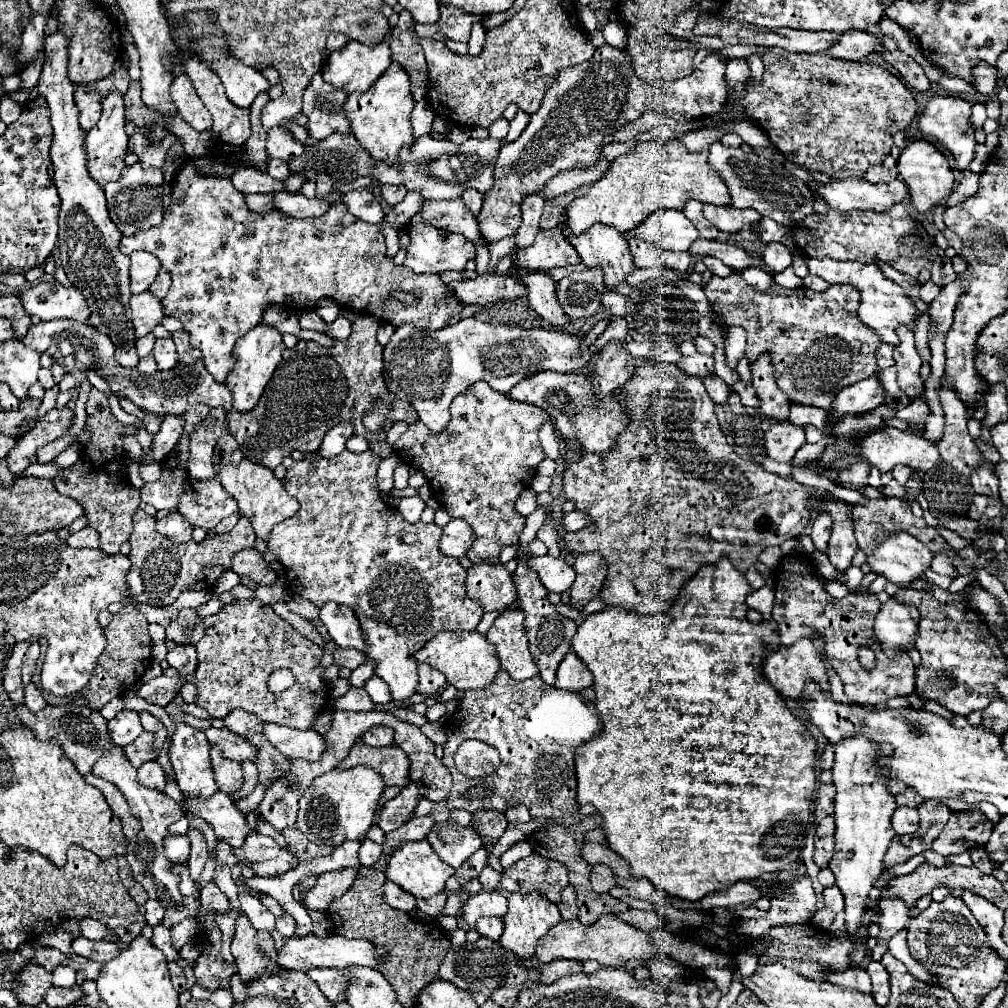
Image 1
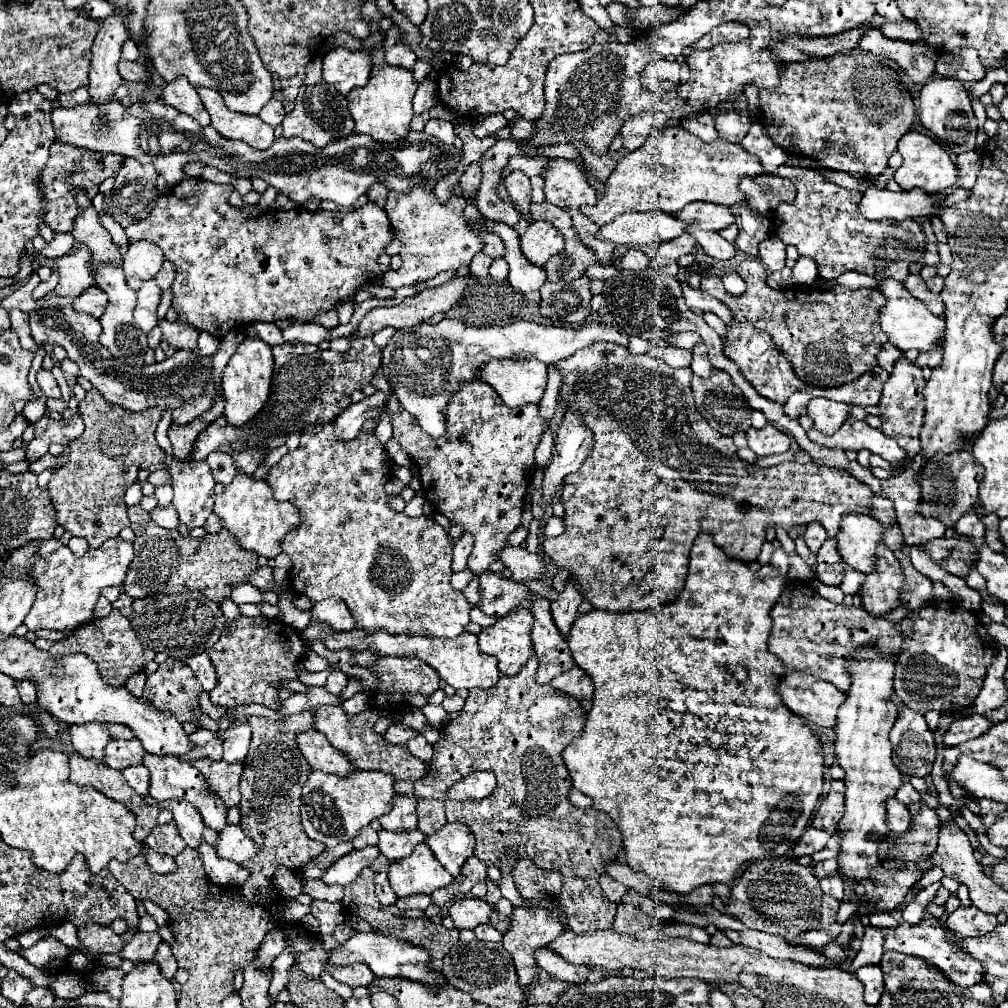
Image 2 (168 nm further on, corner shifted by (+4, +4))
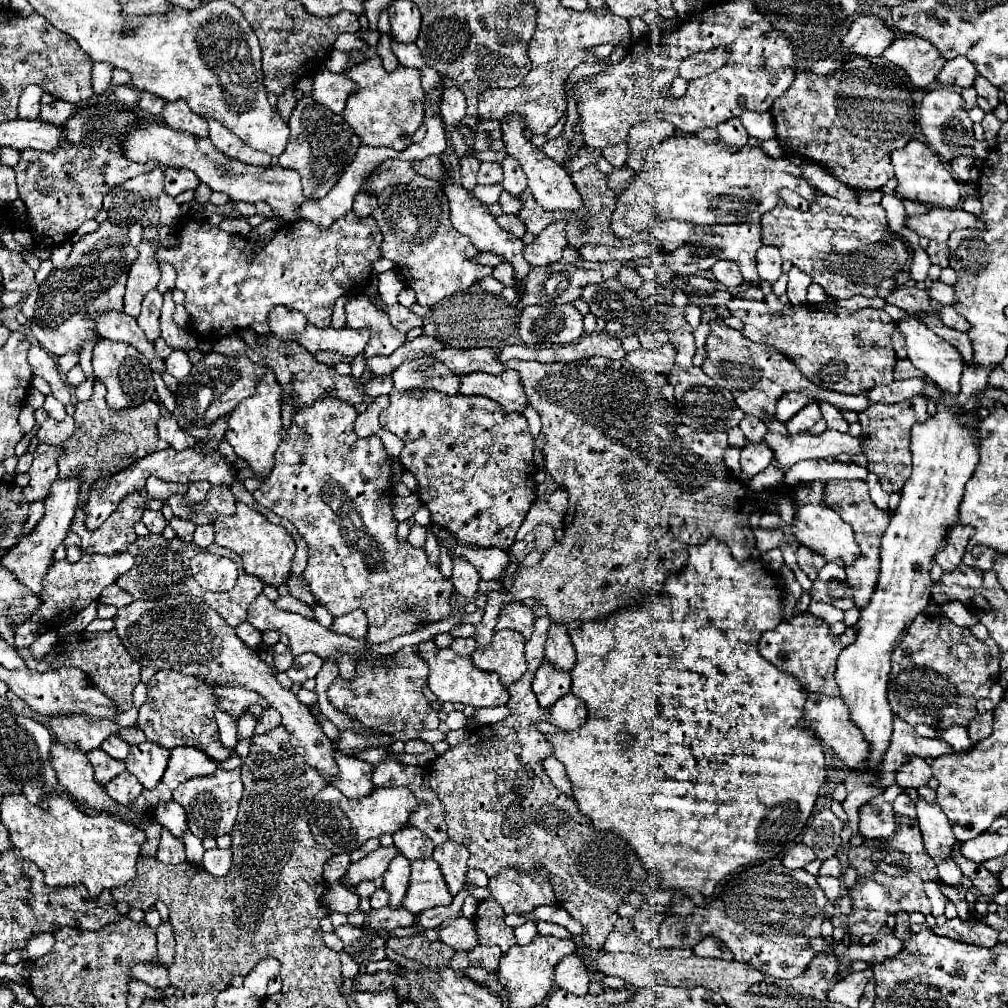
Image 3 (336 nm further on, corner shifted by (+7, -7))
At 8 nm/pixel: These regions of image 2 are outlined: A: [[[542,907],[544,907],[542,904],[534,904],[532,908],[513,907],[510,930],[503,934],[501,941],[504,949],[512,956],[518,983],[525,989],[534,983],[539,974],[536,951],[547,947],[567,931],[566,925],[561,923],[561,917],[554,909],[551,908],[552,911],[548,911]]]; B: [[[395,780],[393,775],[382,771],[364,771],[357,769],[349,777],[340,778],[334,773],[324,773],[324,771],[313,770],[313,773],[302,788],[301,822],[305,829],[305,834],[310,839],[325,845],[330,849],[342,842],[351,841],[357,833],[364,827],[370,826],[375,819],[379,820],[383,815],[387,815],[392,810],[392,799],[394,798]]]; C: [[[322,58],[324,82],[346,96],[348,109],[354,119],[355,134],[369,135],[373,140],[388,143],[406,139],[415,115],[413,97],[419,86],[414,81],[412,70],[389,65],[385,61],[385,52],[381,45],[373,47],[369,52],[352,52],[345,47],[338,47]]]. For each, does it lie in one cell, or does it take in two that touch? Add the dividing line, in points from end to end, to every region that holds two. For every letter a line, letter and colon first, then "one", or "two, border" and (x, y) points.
A: one
B: one
C: two, border (369, 52), (371, 68), (367, 81), (363, 86), (355, 87), (346, 96)

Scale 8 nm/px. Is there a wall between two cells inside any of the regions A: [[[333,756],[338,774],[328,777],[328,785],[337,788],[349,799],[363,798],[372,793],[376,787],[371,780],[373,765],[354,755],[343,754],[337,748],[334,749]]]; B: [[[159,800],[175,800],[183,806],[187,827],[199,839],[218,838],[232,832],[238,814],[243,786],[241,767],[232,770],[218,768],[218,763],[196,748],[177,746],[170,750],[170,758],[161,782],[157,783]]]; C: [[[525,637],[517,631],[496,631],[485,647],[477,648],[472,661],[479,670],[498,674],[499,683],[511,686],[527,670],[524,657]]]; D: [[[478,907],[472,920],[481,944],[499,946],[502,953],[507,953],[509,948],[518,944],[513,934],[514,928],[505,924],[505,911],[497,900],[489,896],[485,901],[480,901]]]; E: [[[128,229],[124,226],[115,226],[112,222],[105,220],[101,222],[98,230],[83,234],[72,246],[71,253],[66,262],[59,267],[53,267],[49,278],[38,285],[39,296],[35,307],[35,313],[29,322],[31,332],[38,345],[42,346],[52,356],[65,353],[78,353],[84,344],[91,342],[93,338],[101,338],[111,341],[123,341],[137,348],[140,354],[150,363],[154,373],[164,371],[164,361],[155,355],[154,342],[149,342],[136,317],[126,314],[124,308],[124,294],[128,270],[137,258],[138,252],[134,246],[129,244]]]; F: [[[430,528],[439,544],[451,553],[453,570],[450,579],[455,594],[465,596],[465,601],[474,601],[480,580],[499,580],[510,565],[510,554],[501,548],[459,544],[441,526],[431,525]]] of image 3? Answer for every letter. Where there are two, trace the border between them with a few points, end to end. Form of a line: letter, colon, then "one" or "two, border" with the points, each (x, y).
A: one
B: two, border (218, 769), (208, 775), (191, 777), (183, 781), (171, 793), (172, 798)
C: one
D: one
E: two, border (122, 311), (116, 309), (103, 310), (95, 318), (95, 331), (98, 335)
F: two, border (452, 557), (462, 555), (476, 570), (481, 579)

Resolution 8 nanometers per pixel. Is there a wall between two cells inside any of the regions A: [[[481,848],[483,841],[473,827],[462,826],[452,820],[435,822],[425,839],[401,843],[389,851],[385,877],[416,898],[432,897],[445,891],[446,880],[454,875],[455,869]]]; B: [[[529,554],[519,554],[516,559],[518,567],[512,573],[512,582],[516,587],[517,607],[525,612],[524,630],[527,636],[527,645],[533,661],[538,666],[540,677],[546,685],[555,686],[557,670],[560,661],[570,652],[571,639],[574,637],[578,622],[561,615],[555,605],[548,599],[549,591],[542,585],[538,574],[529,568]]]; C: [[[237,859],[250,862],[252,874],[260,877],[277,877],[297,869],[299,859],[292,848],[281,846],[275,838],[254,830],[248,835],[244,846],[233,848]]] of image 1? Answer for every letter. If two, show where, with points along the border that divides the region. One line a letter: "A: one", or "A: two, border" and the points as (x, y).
A: two, border (425, 837), (432, 849), (454, 869)
B: one
C: one

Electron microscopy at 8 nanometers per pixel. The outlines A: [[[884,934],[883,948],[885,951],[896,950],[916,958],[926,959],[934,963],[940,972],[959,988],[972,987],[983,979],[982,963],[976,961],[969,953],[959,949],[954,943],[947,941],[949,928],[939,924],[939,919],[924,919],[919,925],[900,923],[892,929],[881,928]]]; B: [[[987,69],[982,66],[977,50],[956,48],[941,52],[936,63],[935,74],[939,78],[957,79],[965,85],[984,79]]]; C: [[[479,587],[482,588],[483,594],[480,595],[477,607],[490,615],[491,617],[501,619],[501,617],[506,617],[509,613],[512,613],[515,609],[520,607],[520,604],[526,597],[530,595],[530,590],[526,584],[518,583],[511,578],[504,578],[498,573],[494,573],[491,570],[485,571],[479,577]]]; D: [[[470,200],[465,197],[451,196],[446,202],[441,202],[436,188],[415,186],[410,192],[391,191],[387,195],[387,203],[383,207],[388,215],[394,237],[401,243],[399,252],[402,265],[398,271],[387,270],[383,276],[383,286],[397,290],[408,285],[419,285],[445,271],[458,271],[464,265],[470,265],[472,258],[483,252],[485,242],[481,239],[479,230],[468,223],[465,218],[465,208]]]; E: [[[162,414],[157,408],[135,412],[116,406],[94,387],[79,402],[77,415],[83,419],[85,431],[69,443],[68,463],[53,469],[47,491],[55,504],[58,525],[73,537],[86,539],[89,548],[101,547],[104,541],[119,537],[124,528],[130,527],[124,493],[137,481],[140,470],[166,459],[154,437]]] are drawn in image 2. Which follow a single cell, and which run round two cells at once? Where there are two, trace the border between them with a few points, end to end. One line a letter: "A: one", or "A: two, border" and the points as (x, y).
A: one
B: one
C: one
D: one
E: one

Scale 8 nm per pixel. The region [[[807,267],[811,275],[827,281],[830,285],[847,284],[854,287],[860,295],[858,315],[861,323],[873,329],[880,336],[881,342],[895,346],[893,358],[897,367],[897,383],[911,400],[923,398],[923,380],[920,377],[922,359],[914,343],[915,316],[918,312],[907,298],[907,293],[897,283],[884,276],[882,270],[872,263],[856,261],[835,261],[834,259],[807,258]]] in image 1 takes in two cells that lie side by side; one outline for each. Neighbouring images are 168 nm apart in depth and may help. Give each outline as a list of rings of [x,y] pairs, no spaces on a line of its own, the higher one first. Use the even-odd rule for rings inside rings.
[[[807,258],[807,267],[811,275],[827,281],[830,285],[847,284],[854,287],[860,295],[858,315],[861,323],[873,329],[880,336],[881,342],[896,346],[899,342],[895,332],[898,326],[915,329],[915,316],[918,312],[913,303],[907,298],[907,293],[897,283],[884,276],[882,270],[872,263],[856,261],[835,261],[834,259]]]
[[[898,326],[895,330],[899,342],[893,349],[893,358],[897,367],[897,383],[911,400],[923,398],[923,380],[920,377],[922,359],[914,343],[914,331],[907,326]]]

